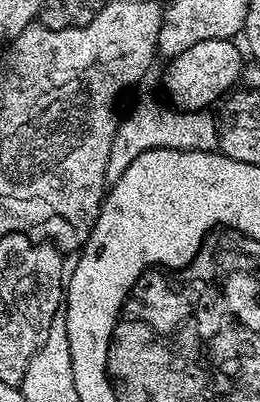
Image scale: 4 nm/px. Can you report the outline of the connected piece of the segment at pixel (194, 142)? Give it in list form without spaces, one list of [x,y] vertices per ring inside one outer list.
[[[142,100],[127,116],[118,122],[112,138],[112,150],[108,154],[107,185],[120,182],[124,170],[136,162],[140,154],[157,148],[175,148],[181,152],[213,152],[218,148],[218,120],[213,111],[181,112],[169,103],[158,100]]]

